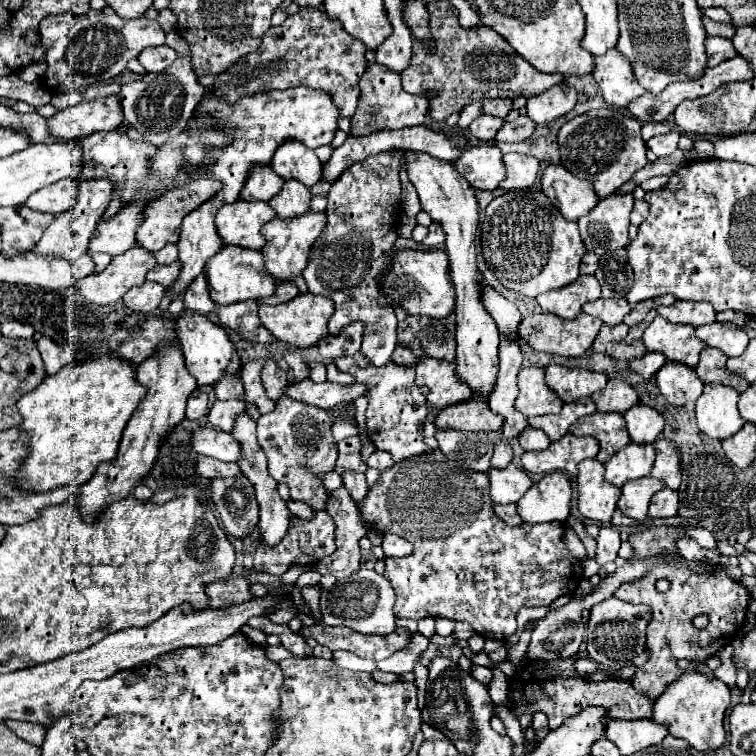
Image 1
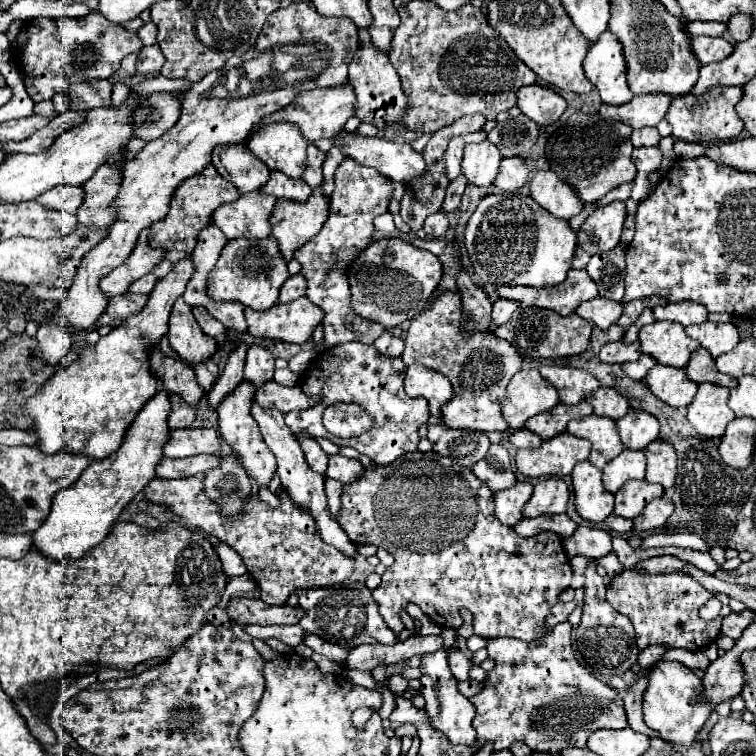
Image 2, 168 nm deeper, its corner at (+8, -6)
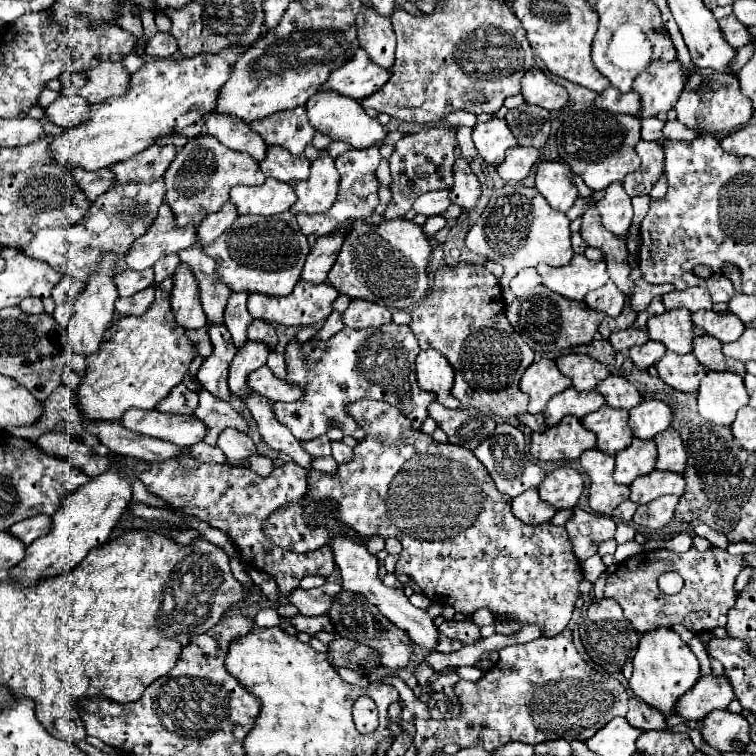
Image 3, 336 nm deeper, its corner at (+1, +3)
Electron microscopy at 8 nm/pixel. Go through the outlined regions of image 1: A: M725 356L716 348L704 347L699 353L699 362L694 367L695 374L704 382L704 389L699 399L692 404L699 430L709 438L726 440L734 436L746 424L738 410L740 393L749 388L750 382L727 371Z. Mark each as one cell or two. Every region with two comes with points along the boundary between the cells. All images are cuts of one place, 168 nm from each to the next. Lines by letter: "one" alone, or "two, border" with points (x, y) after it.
A: two, border (704, 384), (718, 382), (734, 387), (740, 392)

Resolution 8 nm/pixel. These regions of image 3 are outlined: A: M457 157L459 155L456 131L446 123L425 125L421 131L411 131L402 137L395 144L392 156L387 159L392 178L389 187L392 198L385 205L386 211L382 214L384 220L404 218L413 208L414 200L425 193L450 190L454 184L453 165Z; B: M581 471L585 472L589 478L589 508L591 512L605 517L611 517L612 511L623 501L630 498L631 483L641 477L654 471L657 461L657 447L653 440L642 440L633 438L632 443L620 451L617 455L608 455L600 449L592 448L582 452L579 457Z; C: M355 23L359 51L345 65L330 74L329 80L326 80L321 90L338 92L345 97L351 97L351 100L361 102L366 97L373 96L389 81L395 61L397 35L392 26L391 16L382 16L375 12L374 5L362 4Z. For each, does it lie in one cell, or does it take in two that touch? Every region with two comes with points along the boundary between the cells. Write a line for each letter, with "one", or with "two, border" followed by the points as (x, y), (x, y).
A: one
B: two, border (615, 456), (612, 476), (617, 482), (628, 485)
C: two, border (360, 48), (375, 63), (382, 67), (392, 68)

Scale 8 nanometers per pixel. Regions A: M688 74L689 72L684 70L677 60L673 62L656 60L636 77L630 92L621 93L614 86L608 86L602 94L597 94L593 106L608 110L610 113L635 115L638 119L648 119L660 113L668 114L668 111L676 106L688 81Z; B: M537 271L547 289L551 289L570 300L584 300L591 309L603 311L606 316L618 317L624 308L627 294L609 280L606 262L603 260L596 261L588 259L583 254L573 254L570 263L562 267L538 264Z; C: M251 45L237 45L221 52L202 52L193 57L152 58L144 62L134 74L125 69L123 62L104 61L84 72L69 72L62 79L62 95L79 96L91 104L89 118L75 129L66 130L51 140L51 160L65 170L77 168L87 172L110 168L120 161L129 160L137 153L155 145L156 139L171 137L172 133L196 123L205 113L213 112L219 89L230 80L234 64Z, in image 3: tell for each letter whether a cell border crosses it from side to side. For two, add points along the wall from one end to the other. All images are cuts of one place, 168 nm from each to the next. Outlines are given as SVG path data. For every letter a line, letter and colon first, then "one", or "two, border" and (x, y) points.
A: two, border (632, 90), (640, 98), (640, 108), (635, 115)
B: two, border (608, 279), (602, 286), (591, 290), (584, 299)
C: two, border (132, 74), (129, 87), (122, 96), (95, 102), (91, 105)

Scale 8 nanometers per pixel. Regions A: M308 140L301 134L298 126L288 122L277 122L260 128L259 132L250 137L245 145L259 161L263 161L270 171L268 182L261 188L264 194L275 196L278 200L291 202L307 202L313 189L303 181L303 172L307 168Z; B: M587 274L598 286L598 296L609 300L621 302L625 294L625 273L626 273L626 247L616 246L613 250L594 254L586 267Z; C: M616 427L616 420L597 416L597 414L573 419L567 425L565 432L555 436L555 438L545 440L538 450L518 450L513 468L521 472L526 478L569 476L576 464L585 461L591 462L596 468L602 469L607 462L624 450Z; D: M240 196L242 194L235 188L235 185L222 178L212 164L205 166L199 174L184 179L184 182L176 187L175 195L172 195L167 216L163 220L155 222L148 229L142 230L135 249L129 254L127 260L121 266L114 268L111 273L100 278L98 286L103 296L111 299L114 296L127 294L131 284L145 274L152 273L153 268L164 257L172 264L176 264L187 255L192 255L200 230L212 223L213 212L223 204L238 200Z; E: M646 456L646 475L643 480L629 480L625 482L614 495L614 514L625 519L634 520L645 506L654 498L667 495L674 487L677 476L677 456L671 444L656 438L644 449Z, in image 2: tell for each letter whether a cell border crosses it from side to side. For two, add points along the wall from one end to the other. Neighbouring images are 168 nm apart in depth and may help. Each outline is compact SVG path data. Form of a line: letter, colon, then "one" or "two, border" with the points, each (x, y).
A: two, border (270, 171), (282, 171), (290, 177), (302, 179)
B: one
C: two, border (566, 430), (572, 436), (583, 437), (590, 443), (591, 449), (588, 460)
D: two, border (148, 228), (148, 244), (151, 247), (160, 248), (165, 256)
E: two, border (643, 479), (659, 483), (668, 492)

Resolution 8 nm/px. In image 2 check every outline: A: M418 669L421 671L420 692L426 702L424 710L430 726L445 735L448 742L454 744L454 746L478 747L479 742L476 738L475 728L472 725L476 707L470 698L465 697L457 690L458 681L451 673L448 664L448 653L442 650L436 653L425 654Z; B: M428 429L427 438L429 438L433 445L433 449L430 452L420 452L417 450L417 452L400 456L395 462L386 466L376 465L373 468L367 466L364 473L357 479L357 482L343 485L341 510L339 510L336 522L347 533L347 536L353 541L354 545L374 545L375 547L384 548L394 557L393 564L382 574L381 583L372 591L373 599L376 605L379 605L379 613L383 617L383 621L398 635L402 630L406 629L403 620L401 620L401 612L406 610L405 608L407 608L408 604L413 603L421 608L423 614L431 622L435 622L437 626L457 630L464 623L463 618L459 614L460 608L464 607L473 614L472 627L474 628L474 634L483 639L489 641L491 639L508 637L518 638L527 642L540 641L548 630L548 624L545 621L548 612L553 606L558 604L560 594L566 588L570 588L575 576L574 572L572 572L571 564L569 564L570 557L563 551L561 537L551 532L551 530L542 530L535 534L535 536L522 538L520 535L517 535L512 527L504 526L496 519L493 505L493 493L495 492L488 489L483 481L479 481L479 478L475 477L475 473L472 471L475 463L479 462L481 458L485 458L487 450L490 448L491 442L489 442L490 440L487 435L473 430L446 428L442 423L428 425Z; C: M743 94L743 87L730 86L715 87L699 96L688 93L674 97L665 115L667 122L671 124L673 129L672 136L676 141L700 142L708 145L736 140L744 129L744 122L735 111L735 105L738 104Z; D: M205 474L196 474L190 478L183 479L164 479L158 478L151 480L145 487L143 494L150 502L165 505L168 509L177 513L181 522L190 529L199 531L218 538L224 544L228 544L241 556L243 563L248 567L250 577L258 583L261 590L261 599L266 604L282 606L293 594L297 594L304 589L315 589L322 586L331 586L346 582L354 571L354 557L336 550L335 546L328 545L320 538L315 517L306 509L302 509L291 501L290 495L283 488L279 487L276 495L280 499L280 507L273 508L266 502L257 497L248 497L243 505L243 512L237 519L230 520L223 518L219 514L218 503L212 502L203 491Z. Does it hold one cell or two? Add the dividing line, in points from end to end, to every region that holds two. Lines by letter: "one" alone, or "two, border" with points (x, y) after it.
A: one
B: two, border (432, 450), (452, 461), (471, 469)
C: one
D: one

